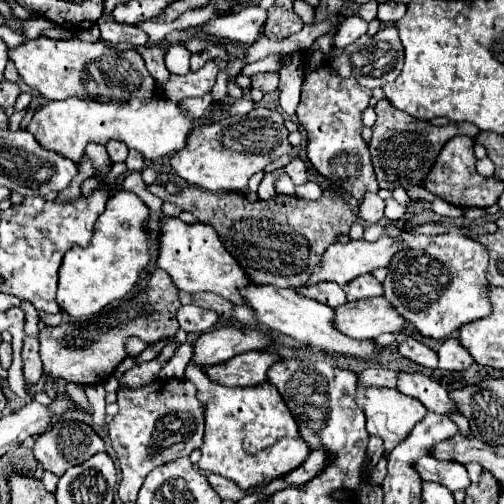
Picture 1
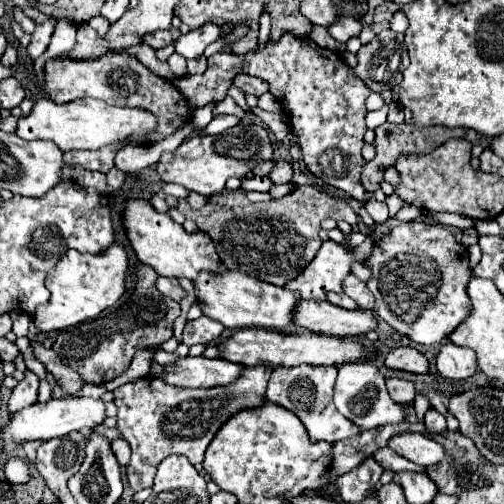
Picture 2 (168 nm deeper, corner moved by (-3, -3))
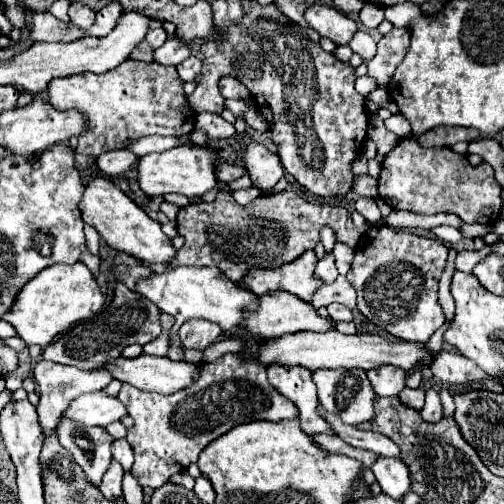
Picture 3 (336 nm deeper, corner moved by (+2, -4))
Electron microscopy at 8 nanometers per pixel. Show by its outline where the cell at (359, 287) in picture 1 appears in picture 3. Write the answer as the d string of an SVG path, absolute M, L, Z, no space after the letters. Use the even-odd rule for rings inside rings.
M338 276L332 284L324 284L314 300L312 300L312 306L314 308L322 308L322 306L328 306L332 302L338 302L338 304L344 304L348 306L350 310L356 308L356 290L352 288L352 284L346 280L346 276Z

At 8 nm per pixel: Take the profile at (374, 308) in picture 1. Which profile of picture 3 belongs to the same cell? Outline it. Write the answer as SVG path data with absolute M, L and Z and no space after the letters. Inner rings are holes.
M270 292L264 298L260 298L260 312L256 312L256 316L248 316L248 324L244 324L244 328L250 332L250 336L256 336L256 338L276 338L288 332L302 332L302 330L328 332L336 328L336 322L332 318L320 316L310 302L300 300L294 294Z

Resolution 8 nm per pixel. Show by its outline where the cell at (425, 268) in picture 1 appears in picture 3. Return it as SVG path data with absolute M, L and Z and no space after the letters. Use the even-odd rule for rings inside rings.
M372 226L358 242L352 268L348 272L350 284L358 292L358 310L376 326L406 342L426 342L444 322L444 310L438 302L438 280L444 272L448 248L436 238L416 236L412 232L394 230L388 226Z

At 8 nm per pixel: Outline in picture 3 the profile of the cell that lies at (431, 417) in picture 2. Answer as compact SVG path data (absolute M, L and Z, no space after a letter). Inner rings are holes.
M432 388L426 390L426 404L424 404L420 414L428 422L438 422L442 418L442 404L440 404L440 398L438 398L436 390L432 390Z

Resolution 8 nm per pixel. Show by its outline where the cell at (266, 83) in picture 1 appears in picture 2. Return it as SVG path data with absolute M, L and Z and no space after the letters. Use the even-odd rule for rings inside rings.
M245 73L237 75L237 77L233 79L233 85L235 85L237 89L241 89L243 93L251 93L251 95L255 95L255 97L259 97L259 95L263 95L263 93L269 91L269 85L267 85L263 79L249 77L249 75L245 75Z

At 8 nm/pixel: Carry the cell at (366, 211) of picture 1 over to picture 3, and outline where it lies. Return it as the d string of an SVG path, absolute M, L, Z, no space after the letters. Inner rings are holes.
M358 198L354 208L372 224L378 224L378 220L382 218L382 214L380 214L380 210L378 210L378 206L376 206L376 202L372 198Z

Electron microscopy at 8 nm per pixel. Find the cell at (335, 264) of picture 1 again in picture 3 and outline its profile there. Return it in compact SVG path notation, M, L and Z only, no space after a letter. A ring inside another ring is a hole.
M308 250L304 252L304 256L300 256L300 260L294 260L292 264L286 264L284 268L248 272L244 282L248 284L248 288L252 286L252 292L260 296L274 292L274 290L286 290L310 302L314 292L324 284L320 278L314 276L316 264L318 264L316 252Z

